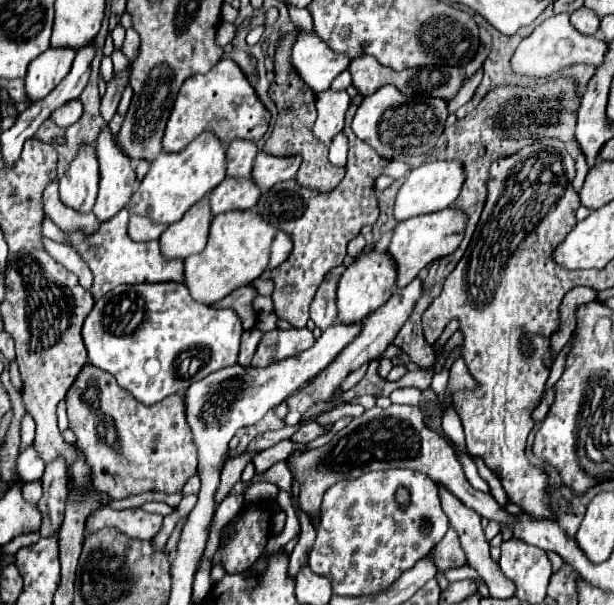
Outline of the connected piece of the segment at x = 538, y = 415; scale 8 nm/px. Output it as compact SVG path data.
M553 386L547 391L544 399L532 414L535 423L539 423L545 418L549 410L549 407L553 403L554 395L555 395L555 389Z

